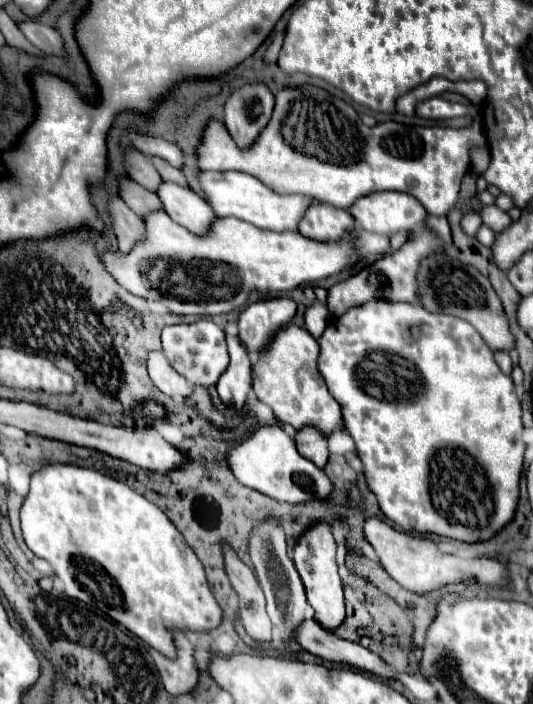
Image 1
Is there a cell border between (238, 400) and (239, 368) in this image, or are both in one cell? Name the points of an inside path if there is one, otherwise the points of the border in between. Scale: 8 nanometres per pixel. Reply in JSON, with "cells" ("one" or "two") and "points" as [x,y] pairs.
{"cells":"one","points":[[240,384]]}

